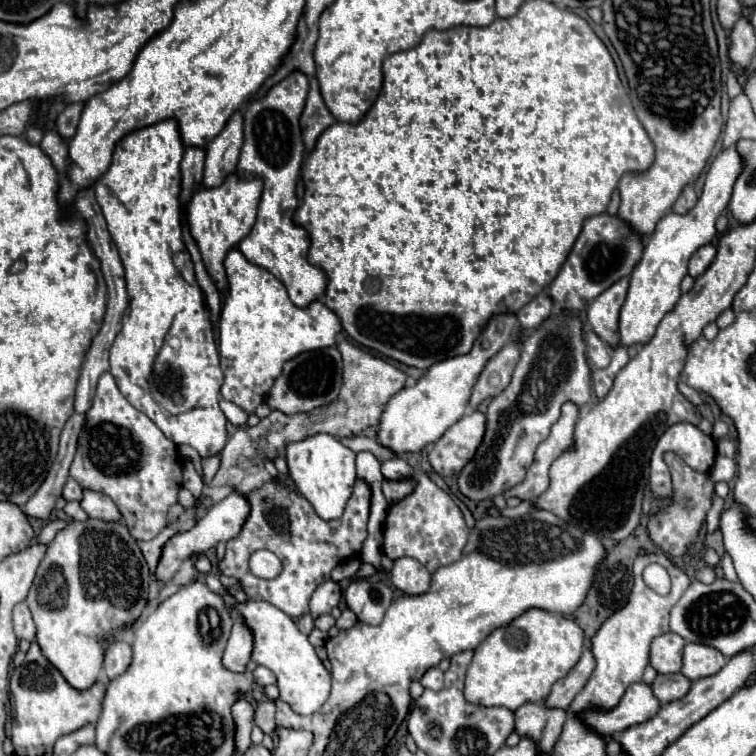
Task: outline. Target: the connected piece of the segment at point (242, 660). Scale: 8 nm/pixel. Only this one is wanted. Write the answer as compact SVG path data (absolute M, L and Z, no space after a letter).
M236 618L228 646L222 656L222 664L230 672L244 672L246 664L250 662L250 654L252 654L252 634L246 628L246 624L242 624L242 618Z

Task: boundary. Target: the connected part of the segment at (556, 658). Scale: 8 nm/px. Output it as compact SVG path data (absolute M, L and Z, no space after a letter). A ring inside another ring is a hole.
M530 608L512 624L496 628L476 650L466 672L464 696L472 704L480 706L504 706L518 710L528 702L542 702L556 680L564 678L578 662L582 654L584 632L574 620L550 614L546 610ZM520 630L520 646L518 646Z

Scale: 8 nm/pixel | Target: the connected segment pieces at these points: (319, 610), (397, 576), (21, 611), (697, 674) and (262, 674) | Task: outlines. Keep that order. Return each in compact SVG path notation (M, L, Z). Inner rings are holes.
M326 580L322 582L316 590L314 590L314 596L310 600L310 614L316 618L320 614L328 614L334 606L338 606L342 598L342 588L338 582L334 580Z
M398 558L392 566L392 584L406 594L422 594L430 588L430 572L414 558Z
M20 602L14 608L14 634L18 638L30 640L30 642L36 636L36 628L34 628L34 622L32 622L32 614L30 614L30 610L28 610L28 606L24 602Z
M686 644L684 656L682 656L682 674L688 680L700 680L706 676L716 674L726 664L726 656L722 656L716 648L704 646L704 644Z
M258 666L256 670L254 670L254 680L256 680L256 684L258 686L268 686L268 684L276 684L276 676L274 676L274 672L270 672L268 668L264 668L264 666Z

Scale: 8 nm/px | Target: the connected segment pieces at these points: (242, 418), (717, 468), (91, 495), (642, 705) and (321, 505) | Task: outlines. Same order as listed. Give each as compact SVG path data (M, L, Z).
M220 400L220 408L224 412L224 416L234 424L234 426L244 426L248 420L248 412L244 412L240 406L236 406L234 402L228 400Z
M718 456L714 462L714 468L710 470L710 478L714 484L718 482L730 482L736 474L736 460L734 458L726 458L726 456Z
M84 490L84 498L80 504L90 518L98 518L106 522L122 522L122 514L118 512L118 506L102 492Z
M632 684L612 710L588 708L578 714L582 724L600 736L614 736L630 726L642 724L660 710L656 696L648 684Z
M314 434L300 442L286 444L286 462L290 476L296 482L300 494L314 506L316 514L324 520L334 520L342 516L346 500L352 496L352 486L356 482L354 458L356 454L330 434Z

